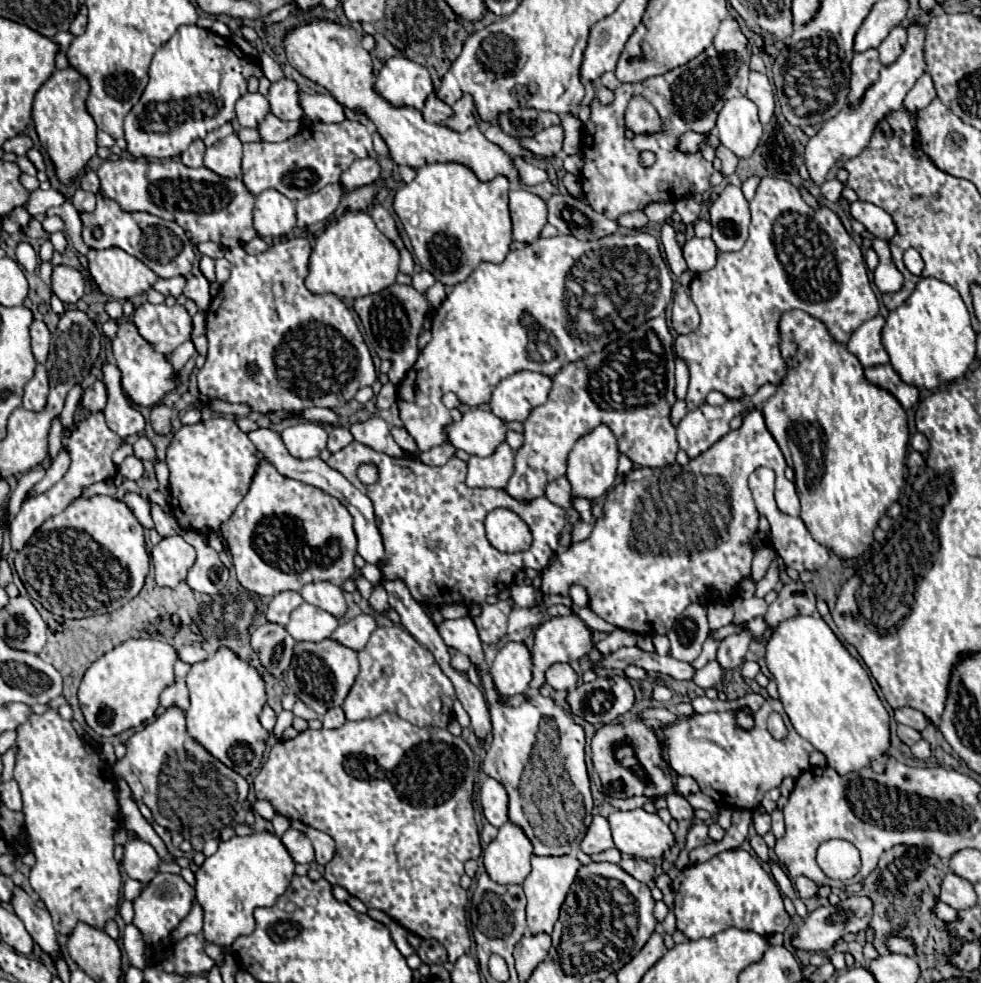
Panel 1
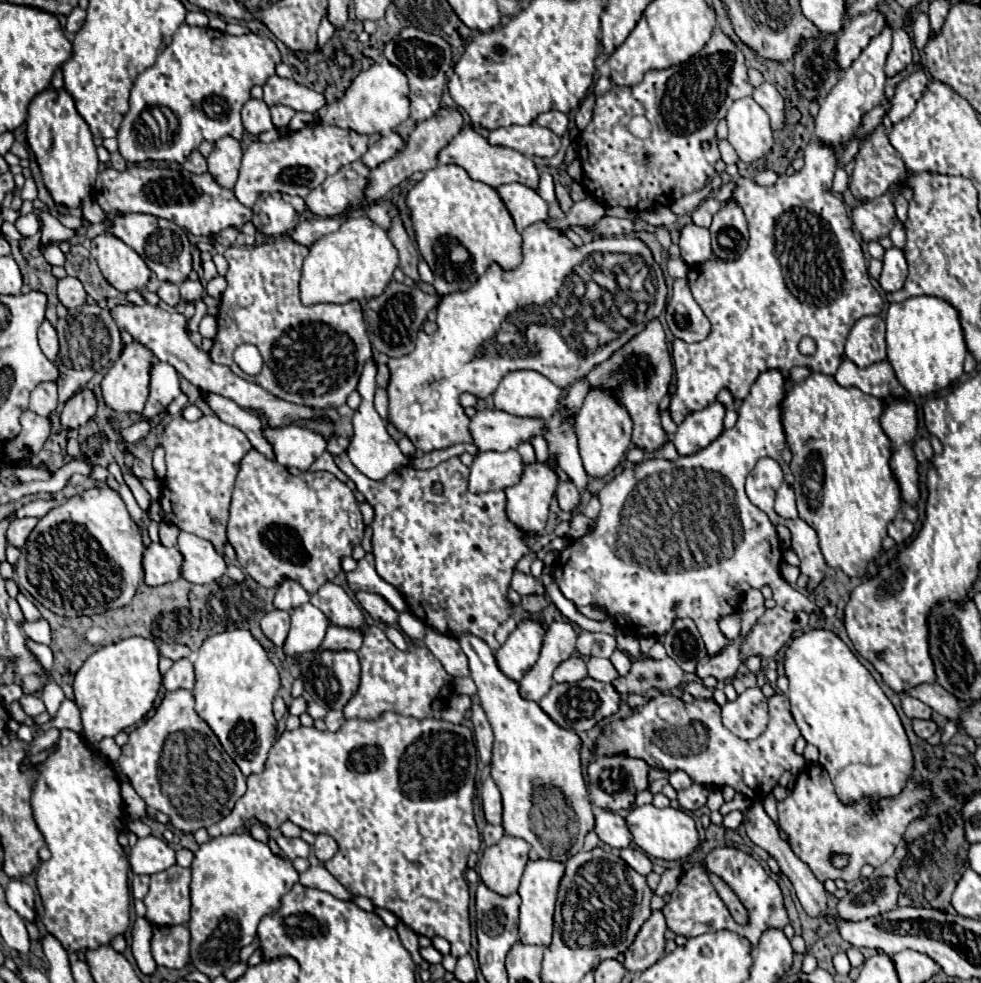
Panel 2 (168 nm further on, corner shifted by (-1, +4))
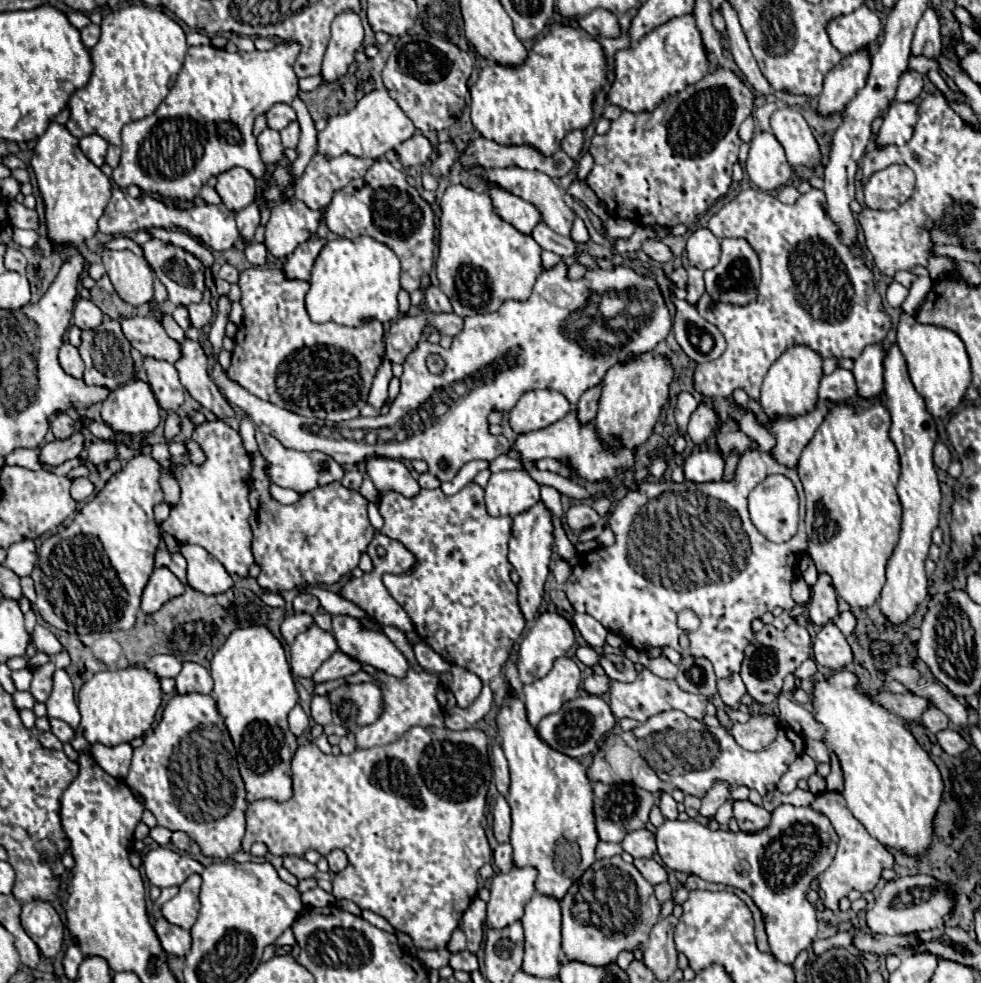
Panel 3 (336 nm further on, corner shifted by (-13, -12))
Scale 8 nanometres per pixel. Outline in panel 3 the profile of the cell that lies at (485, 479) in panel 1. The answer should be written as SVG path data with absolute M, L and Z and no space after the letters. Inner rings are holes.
M528 470L496 472L484 490L490 516L516 516L540 500L540 486Z

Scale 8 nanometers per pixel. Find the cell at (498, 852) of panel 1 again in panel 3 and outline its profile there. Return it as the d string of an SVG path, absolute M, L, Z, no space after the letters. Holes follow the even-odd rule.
M512 868L510 872L498 872L490 884L490 900L486 910L486 924L492 928L504 928L524 916L524 906L536 892L534 888L536 868Z

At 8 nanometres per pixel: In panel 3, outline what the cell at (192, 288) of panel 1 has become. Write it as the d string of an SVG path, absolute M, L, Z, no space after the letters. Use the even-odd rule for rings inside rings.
M198 302L198 304L190 304L190 320L194 328L204 328L206 324L210 324L212 320L212 306L206 302Z

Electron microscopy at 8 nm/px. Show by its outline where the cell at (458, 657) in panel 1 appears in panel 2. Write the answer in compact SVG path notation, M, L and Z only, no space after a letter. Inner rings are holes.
M428 628L428 630L426 630L424 644L426 644L428 650L442 662L444 670L446 670L452 678L470 676L468 658L466 658L466 654L462 652L458 640L450 640L448 636L442 636L440 632L434 632L434 628Z

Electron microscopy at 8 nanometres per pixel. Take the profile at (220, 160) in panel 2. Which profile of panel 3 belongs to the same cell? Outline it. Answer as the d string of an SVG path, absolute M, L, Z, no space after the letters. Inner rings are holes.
M230 168L218 176L216 192L232 212L238 212L256 198L256 180L246 168Z

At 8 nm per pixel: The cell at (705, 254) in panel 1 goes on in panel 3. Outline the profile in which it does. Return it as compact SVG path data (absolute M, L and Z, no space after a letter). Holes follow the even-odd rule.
M698 228L686 244L688 260L698 270L710 270L718 264L720 258L720 242L708 228Z

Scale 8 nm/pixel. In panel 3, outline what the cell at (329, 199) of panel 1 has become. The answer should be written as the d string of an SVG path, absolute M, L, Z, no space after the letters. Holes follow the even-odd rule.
M376 160L366 178L352 180L346 188L334 192L332 202L326 212L326 226L342 236L370 236L384 242L402 264L402 288L414 292L420 288L424 274L432 270L434 264L434 214L430 204L406 182L404 172L394 168L388 160Z

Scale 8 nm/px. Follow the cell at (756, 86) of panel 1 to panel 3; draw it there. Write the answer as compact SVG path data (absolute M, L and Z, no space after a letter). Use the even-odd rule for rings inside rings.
M790 106L778 108L770 118L772 134L786 150L786 158L792 166L816 166L820 162L818 142L812 136L802 114Z

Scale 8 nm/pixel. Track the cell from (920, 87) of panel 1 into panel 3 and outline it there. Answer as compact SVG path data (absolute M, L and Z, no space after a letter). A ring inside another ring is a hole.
M906 102L906 104L890 104L888 112L884 114L882 128L878 132L878 146L904 145L910 136L914 134L914 124L918 122L918 104Z

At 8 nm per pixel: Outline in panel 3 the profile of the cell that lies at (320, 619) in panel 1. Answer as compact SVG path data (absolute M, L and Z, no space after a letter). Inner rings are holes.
M312 624L306 632L298 634L290 646L290 666L295 677L312 678L314 672L338 650L330 632Z

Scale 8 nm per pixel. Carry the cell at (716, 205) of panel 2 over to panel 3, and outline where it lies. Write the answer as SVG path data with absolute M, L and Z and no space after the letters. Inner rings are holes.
M748 188L748 190L742 190L732 202L724 204L724 206L710 218L708 228L710 228L710 232L719 240L723 238L746 238L746 240L754 246L754 250L756 250L756 254L758 254L758 258L760 258L760 266L762 266L762 284L758 286L758 298L756 298L754 302L750 302L750 304L744 304L744 306L740 306L740 304L722 304L720 300L712 300L712 296L710 296L708 292L704 292L702 298L698 300L698 304L696 304L698 312L700 312L708 322L712 322L716 328L720 328L720 332L722 332L724 338L726 338L726 350L724 350L724 354L722 354L718 360L712 360L712 362L706 362L706 364L698 364L696 370L694 370L694 376L692 376L694 390L696 390L698 394L702 394L704 398L710 398L710 400L728 400L736 388L742 388L752 400L758 400L758 398L760 398L760 386L762 386L762 380L764 380L764 376L766 376L766 370L768 370L788 348L792 348L792 346L808 346L810 350L818 352L818 356L822 356L824 360L826 360L826 358L852 358L852 360L854 360L854 358L858 358L858 356L862 354L862 350L864 350L868 344L882 342L882 340L886 338L886 334L890 332L890 328L892 328L892 318L884 312L882 300L880 300L878 292L874 292L874 290L876 290L876 286L874 286L874 274L872 274L870 266L866 264L866 258L862 256L862 250L860 250L858 246L846 246L846 244L842 244L842 240L840 240L840 236L838 236L840 228L838 228L838 224L836 224L834 220L830 220L828 212L826 212L826 196L824 196L822 190L812 188L810 192L802 194L794 204L788 206L788 204L782 204L782 202L780 202L774 194L770 194L770 192L762 192L762 190L756 190L756 188Z

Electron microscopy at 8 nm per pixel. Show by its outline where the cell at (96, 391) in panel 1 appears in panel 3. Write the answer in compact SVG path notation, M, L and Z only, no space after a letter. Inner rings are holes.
M76 430L70 438L66 440L54 440L40 448L40 460L50 466L58 466L70 458L76 458L84 448L84 434Z

